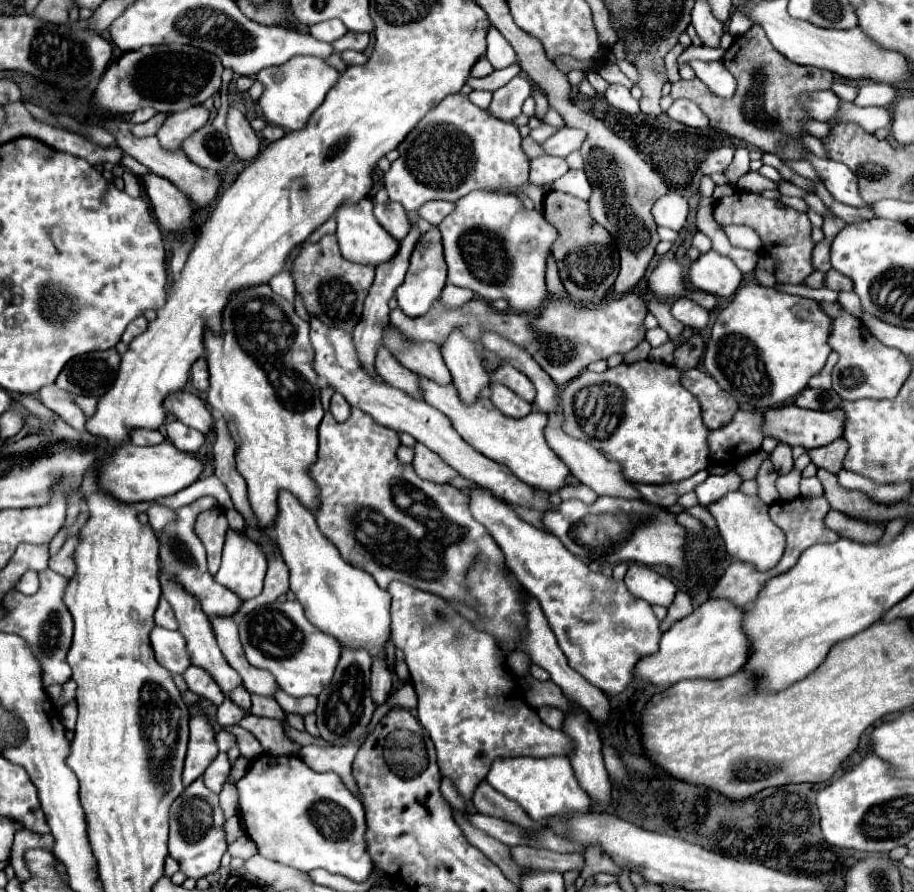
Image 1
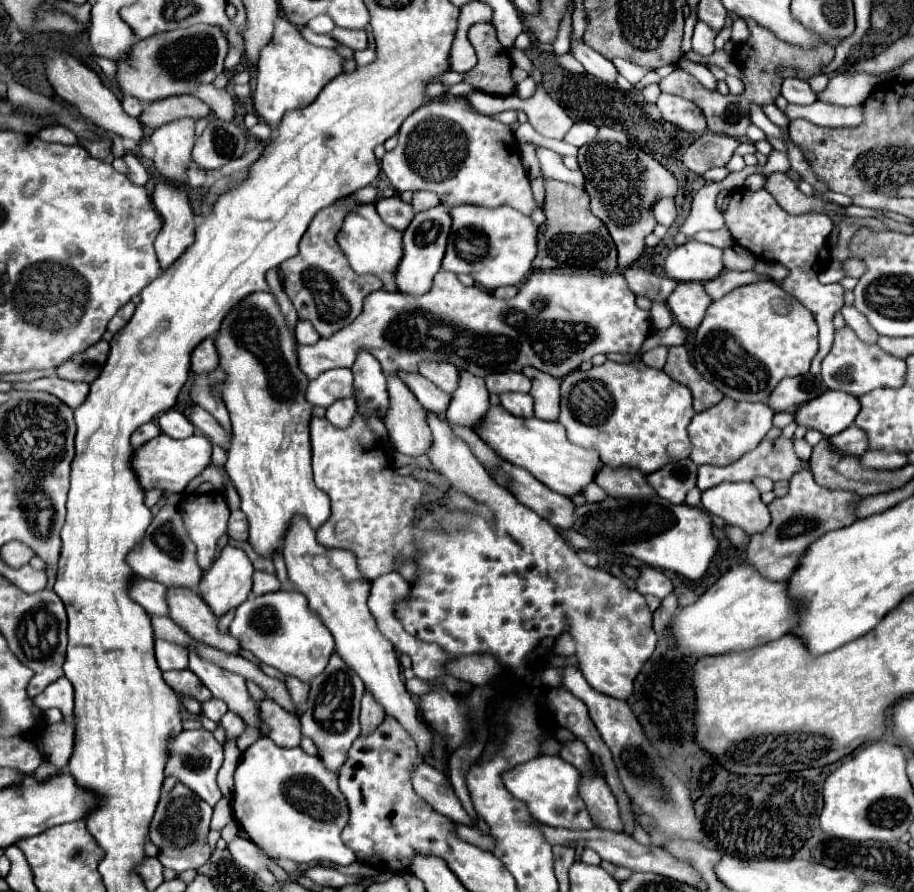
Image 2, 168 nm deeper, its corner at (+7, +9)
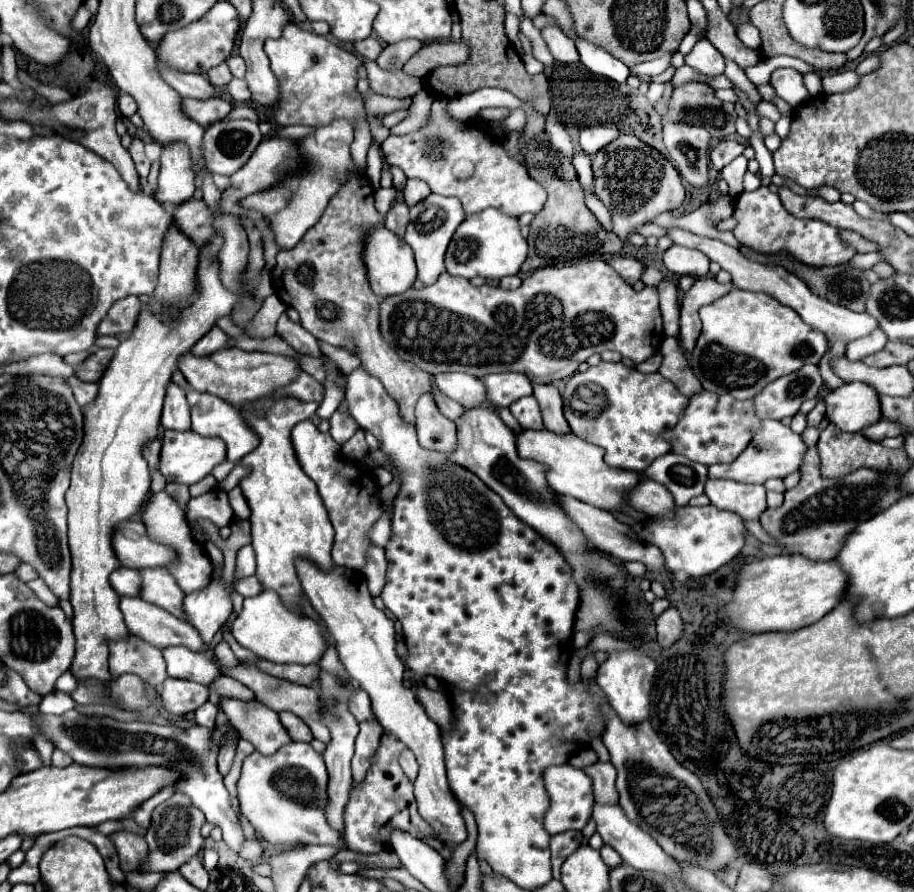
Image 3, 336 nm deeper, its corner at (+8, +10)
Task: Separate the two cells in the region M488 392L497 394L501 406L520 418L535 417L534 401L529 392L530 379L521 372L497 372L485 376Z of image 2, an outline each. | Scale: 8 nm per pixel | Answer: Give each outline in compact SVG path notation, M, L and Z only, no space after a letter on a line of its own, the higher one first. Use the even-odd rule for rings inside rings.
M497 372L485 376L485 385L488 392L500 395L507 392L529 393L531 389L530 379L521 372Z
M507 392L500 395L501 406L520 418L535 417L534 401L529 393Z

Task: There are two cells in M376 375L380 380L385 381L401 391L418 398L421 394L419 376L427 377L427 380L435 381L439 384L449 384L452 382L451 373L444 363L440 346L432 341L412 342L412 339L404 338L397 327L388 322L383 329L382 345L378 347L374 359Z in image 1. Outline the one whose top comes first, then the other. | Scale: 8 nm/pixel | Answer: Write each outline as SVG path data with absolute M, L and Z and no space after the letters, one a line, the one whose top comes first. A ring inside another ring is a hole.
M388 322L383 329L382 344L403 367L418 376L439 384L452 382L451 373L437 343L412 342L412 339L404 338L401 331Z
M383 344L378 347L374 367L380 380L385 381L391 387L405 391L405 393L415 398L420 396L419 376L403 367Z

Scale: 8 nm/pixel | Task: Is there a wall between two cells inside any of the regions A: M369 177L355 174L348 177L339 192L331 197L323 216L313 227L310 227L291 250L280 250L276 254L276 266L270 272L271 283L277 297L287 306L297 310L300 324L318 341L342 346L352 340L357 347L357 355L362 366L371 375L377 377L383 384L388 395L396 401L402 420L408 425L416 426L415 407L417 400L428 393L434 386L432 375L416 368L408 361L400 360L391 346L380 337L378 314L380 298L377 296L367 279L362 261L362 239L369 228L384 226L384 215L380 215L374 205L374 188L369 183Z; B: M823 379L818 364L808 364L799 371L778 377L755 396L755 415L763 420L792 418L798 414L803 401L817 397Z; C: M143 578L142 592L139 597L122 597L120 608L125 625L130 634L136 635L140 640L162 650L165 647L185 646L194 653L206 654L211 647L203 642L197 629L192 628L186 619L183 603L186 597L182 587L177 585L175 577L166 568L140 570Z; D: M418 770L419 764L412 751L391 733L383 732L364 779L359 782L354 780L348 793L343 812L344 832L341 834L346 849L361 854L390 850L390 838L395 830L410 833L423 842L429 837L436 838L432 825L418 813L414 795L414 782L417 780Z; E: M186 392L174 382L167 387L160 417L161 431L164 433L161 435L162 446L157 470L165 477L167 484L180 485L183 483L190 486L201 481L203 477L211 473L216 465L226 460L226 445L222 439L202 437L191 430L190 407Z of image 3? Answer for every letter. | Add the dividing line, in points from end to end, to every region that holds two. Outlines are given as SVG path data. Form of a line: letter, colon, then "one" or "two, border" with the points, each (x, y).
A: one
B: one
C: two, border (139, 596), (163, 608), (187, 621)
D: two, border (405, 747), (398, 757), (398, 762), (402, 772), (413, 784)
E: two, border (190, 430), (166, 429), (163, 431)

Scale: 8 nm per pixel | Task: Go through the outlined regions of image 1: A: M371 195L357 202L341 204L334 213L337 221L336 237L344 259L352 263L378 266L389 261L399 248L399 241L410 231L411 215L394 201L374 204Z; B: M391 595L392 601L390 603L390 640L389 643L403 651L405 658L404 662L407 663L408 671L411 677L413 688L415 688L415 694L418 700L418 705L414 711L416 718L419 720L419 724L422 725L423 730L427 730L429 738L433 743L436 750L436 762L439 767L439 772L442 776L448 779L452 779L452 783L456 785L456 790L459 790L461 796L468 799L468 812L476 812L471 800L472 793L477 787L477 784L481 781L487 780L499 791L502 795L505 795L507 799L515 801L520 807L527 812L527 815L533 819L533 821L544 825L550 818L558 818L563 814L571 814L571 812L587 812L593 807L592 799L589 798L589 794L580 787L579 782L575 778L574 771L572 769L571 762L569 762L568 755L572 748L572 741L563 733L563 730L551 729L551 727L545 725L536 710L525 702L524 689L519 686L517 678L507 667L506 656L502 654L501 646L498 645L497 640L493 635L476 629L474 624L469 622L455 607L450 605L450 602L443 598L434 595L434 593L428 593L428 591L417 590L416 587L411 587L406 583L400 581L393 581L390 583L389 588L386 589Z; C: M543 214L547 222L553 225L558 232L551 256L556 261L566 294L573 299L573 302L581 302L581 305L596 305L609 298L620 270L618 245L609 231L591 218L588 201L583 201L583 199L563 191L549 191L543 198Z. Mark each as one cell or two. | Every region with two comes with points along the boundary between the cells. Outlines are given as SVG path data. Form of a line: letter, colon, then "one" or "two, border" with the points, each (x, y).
A: two, border (374, 204), (374, 218), (384, 230), (398, 241)
B: two, border (567, 756), (496, 757), (490, 763), (486, 779)
C: one

